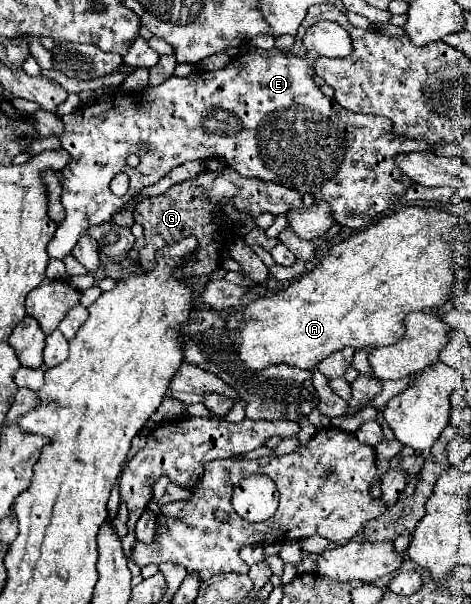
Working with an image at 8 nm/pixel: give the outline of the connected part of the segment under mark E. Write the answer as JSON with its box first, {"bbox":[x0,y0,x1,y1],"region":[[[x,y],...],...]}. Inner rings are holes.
{"bbox":[49,49,453,259],"region":[[[271,49],[271,51],[253,51],[253,53],[243,53],[239,57],[235,57],[225,69],[219,69],[219,71],[193,71],[189,73],[187,77],[169,77],[165,83],[161,85],[147,85],[145,89],[141,91],[131,91],[131,93],[123,93],[119,97],[113,97],[113,99],[97,99],[95,103],[89,103],[89,105],[79,105],[71,115],[63,115],[63,123],[65,123],[65,131],[59,135],[59,141],[61,141],[61,147],[71,155],[71,161],[67,163],[67,167],[63,169],[63,195],[61,195],[61,203],[65,205],[65,219],[63,223],[57,227],[57,233],[53,235],[53,239],[49,241],[49,257],[55,257],[55,259],[63,259],[73,247],[75,243],[79,241],[79,237],[93,225],[99,225],[99,223],[105,223],[111,219],[113,211],[119,211],[123,209],[123,205],[135,195],[139,193],[143,187],[149,187],[153,183],[157,183],[161,177],[165,177],[173,167],[185,163],[185,161],[193,161],[193,159],[211,159],[211,157],[223,157],[227,159],[229,167],[233,167],[237,173],[245,175],[245,177],[257,177],[257,179],[263,179],[263,181],[273,181],[273,183],[281,183],[285,187],[291,187],[291,189],[297,189],[301,195],[313,195],[315,203],[329,203],[331,205],[331,215],[337,223],[341,223],[343,227],[351,227],[351,229],[361,229],[361,227],[367,227],[371,223],[375,223],[379,217],[383,215],[389,215],[389,213],[395,213],[395,209],[401,209],[401,207],[407,207],[407,205],[433,205],[433,207],[449,207],[453,201],[451,201],[451,189],[429,189],[429,187],[421,187],[421,185],[415,185],[411,183],[409,177],[403,177],[403,173],[399,173],[399,169],[395,169],[395,163],[393,163],[393,155],[397,153],[409,153],[409,151],[431,151],[431,145],[425,143],[425,141],[415,141],[415,139],[403,139],[403,137],[395,137],[391,133],[391,121],[387,121],[385,117],[379,117],[379,115],[361,115],[361,113],[353,113],[353,111],[347,111],[343,109],[335,99],[327,97],[321,93],[319,85],[315,85],[313,81],[313,57],[295,57],[291,55],[289,51],[279,51],[279,49]],[[141,143],[147,145],[147,149],[141,147]],[[127,155],[139,155],[141,163],[139,167],[135,169],[129,169],[125,165],[125,157]],[[119,171],[125,171],[129,175],[129,191],[127,195],[123,197],[117,197],[111,193],[109,189],[109,183],[111,179],[119,173]]]}

